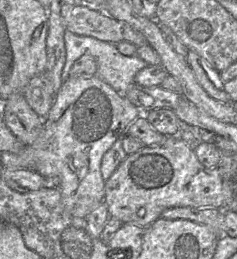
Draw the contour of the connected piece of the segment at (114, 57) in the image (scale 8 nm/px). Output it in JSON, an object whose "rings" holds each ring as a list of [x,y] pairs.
{"rings":[[[65,32],[64,42],[66,59],[62,70],[62,79],[69,76],[73,63],[83,54],[92,55],[97,63],[95,76],[110,85],[116,92],[124,94],[134,84],[136,73],[148,66],[137,55],[125,56],[121,54],[116,44],[102,41],[90,36]]]}

